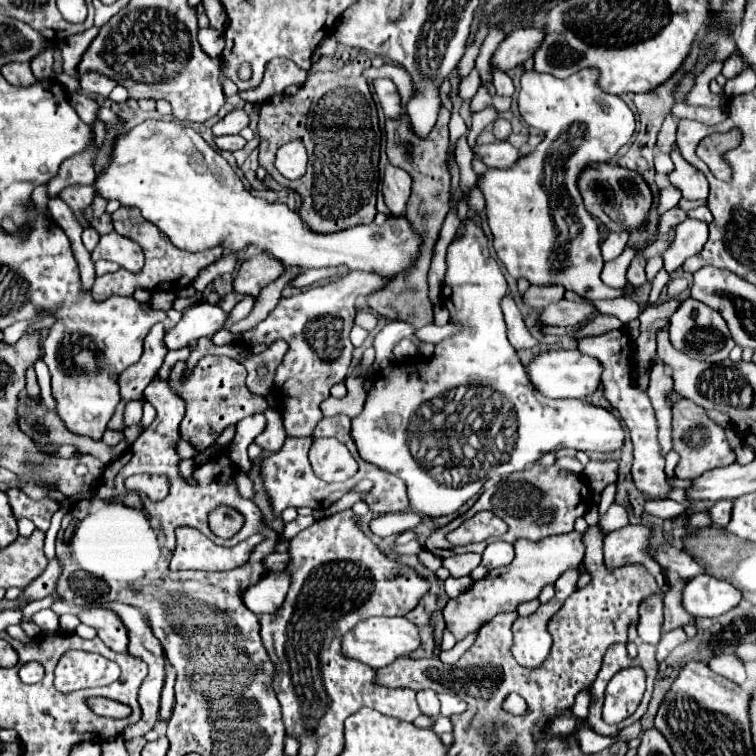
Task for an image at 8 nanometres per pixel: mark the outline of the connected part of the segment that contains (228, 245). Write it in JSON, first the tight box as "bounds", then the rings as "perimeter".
{"bounds":[95,119,419,277],"perimeter":[[[149,119],[133,129],[119,133],[115,137],[113,153],[109,165],[97,175],[95,183],[97,197],[105,201],[119,201],[123,207],[135,207],[141,215],[153,223],[159,231],[163,231],[173,245],[185,251],[203,251],[215,245],[223,245],[229,251],[241,251],[247,245],[257,245],[259,249],[275,255],[285,267],[301,265],[301,267],[329,267],[329,265],[347,265],[349,269],[377,271],[385,277],[395,277],[405,271],[419,253],[419,235],[413,233],[409,221],[405,217],[389,217],[383,227],[357,225],[353,229],[333,233],[333,235],[317,235],[307,229],[301,217],[289,211],[283,203],[267,203],[259,197],[253,197],[241,183],[241,179],[233,173],[229,163],[215,151],[203,137],[193,137],[193,129],[189,125],[177,121]]]}

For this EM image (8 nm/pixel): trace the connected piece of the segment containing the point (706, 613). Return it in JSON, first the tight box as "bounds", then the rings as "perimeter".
{"bounds":[681,573,741,617],"perimeter":[[[701,573],[687,581],[681,605],[693,617],[717,617],[731,611],[739,599],[741,591],[737,591],[733,585]]]}

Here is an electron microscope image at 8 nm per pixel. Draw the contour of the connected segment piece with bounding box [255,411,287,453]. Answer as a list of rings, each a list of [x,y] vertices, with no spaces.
[[[267,411],[267,429],[255,437],[255,443],[271,453],[279,451],[283,446],[287,435],[281,421],[281,415],[277,411]]]

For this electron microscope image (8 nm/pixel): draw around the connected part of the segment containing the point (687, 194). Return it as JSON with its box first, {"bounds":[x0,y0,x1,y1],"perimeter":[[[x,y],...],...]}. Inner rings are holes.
{"bounds":[669,147,709,199],"perimeter":[[[677,147],[673,149],[671,153],[671,159],[675,163],[675,171],[669,175],[671,183],[675,187],[681,189],[683,197],[685,199],[707,199],[709,195],[709,185],[705,181],[705,175],[695,169],[693,165],[689,165],[679,153],[677,153]]]}

